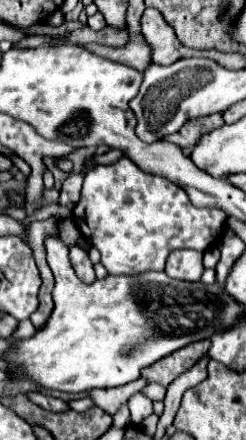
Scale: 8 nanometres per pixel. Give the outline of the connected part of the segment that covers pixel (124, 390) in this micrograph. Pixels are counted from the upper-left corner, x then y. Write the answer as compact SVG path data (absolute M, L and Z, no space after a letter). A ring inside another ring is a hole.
M140 377L128 385L122 387L112 387L112 389L92 389L90 391L90 399L94 401L94 405L98 405L100 409L104 409L106 413L114 415L134 393L138 393L142 387L146 385L146 381Z

